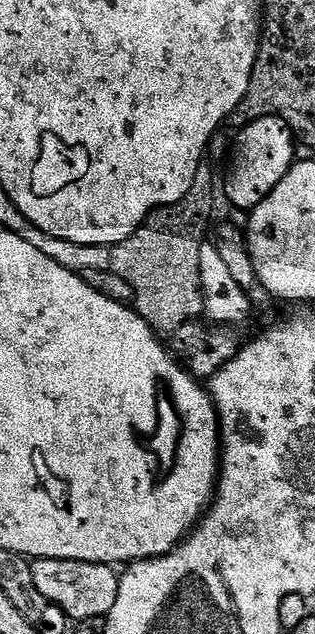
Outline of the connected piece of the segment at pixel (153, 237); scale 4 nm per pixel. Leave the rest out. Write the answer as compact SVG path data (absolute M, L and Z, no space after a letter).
M193 188L178 203L163 205L161 209L154 210L134 231L134 235L110 249L112 272L122 275L122 279L130 283L136 313L157 335L170 335L178 331L178 327L205 316L200 252L206 244L204 228L208 225L208 193L200 188Z

